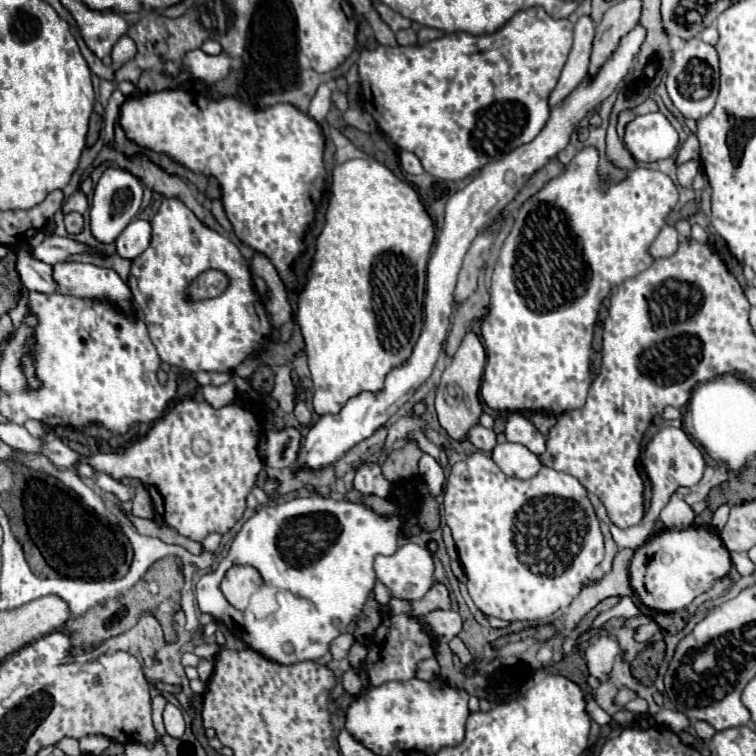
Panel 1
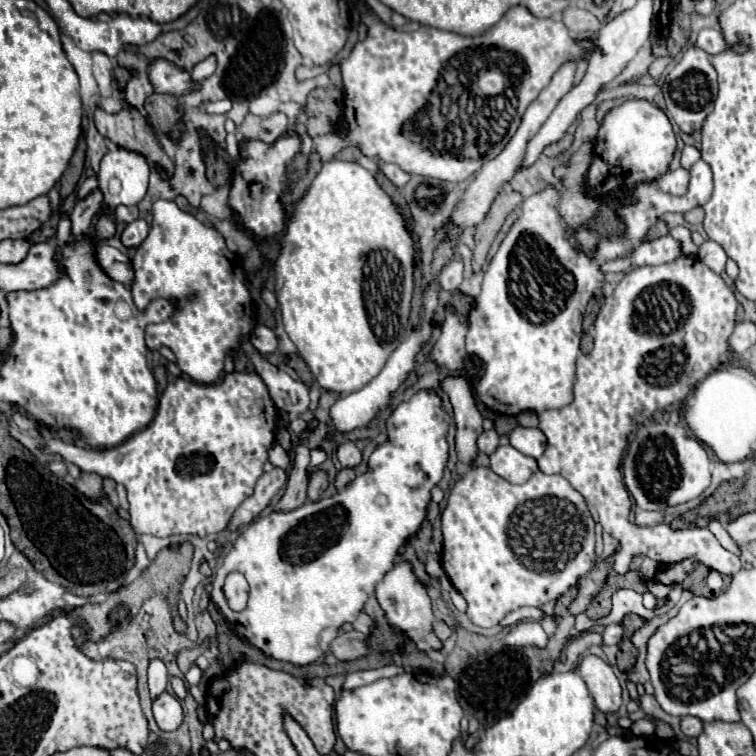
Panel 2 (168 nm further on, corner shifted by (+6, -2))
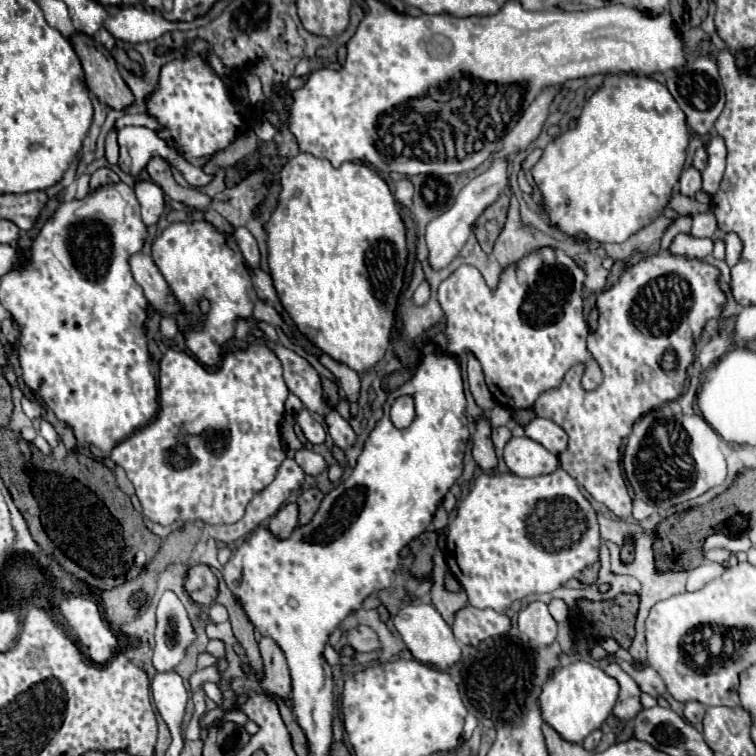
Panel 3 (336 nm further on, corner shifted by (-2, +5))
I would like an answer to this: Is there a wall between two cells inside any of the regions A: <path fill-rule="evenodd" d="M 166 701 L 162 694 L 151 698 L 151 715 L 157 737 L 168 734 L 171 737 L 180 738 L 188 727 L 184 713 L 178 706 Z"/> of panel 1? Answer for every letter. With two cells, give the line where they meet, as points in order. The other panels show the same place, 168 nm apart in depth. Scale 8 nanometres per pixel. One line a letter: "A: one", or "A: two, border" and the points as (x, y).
A: two, border (167, 703), (162, 711), (162, 722), (167, 733)

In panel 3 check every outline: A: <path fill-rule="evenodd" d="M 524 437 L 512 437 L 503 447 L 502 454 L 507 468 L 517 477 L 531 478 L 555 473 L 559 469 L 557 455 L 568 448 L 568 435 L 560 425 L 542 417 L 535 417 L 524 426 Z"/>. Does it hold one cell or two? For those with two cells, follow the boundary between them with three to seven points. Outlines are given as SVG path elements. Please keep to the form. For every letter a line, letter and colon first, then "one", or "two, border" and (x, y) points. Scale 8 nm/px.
A: two, border (524, 436), (539, 442), (556, 456)

